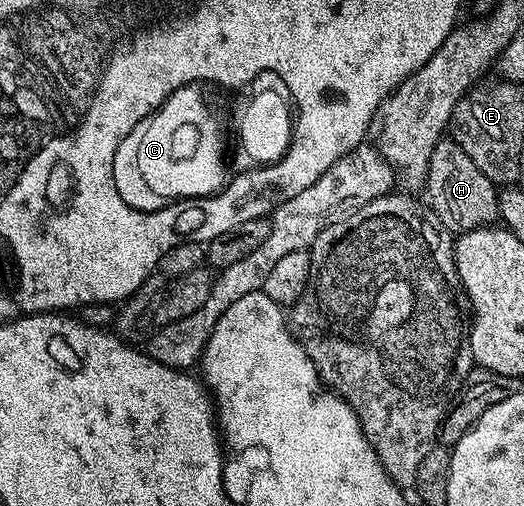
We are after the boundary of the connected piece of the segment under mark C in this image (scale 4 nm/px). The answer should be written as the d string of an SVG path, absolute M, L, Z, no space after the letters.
M188 85L178 87L164 103L158 107L149 117L142 119L136 127L121 141L121 145L117 145L117 153L113 157L113 181L116 185L124 185L123 183L131 183L131 199L129 195L129 206L131 210L140 213L159 213L164 210L163 207L167 203L167 199L191 199L187 201L198 201L214 196L222 191L228 182L227 163L223 158L227 155L227 131L223 128L223 123L219 120L219 115L213 108L207 104L207 99L203 96L204 88L199 85Z

